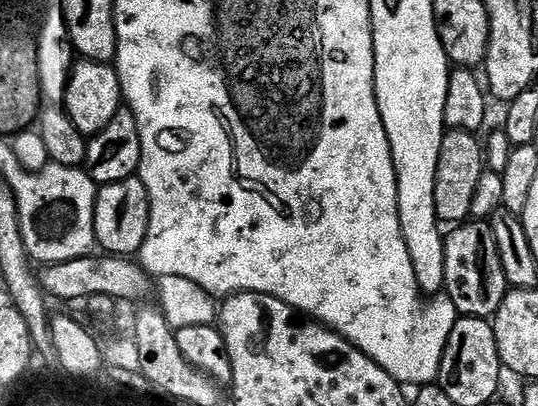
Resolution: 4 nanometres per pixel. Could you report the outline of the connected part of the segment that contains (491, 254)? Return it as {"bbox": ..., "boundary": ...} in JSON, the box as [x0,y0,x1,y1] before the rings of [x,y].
{"bbox":[443,219,510,319],"boundary":[[[475,219],[457,224],[453,229],[456,230],[444,238],[443,292],[454,303],[457,314],[491,319],[510,288],[494,231],[487,220]]]}

